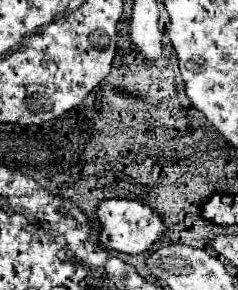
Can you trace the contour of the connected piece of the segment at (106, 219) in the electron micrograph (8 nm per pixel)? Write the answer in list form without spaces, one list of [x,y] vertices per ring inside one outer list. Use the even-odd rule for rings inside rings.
[[[111,198],[111,200],[101,200],[97,204],[95,216],[99,220],[99,244],[103,244],[107,250],[115,252],[125,252],[125,254],[141,254],[147,248],[151,248],[153,242],[159,240],[163,234],[163,222],[153,214],[153,210],[141,202],[135,200],[121,200],[121,198]]]

